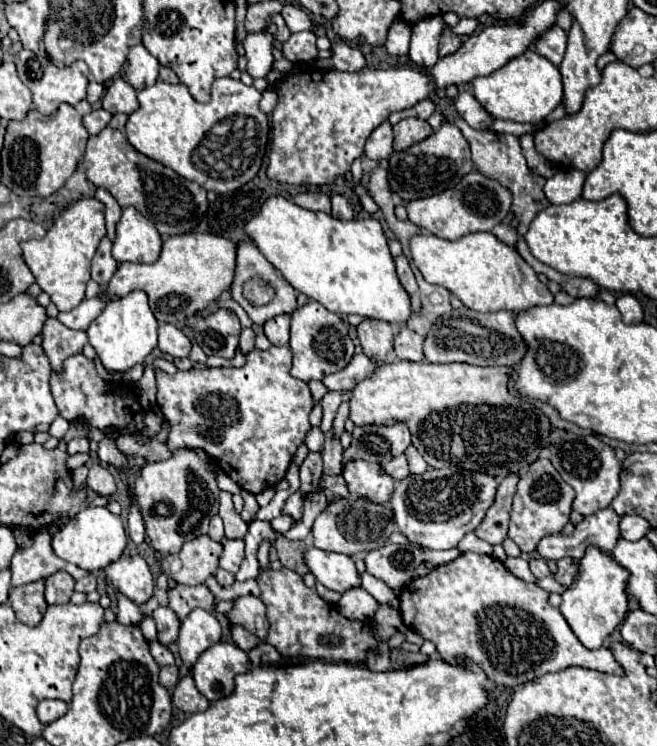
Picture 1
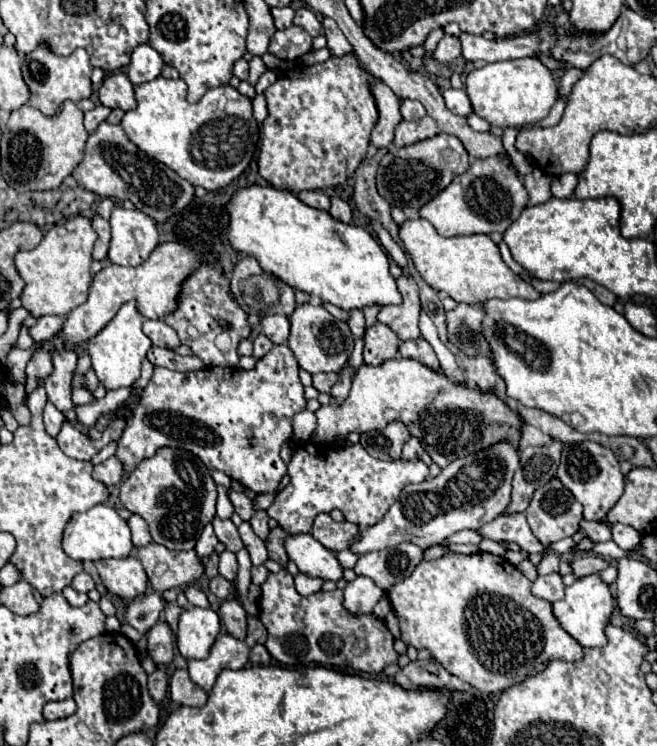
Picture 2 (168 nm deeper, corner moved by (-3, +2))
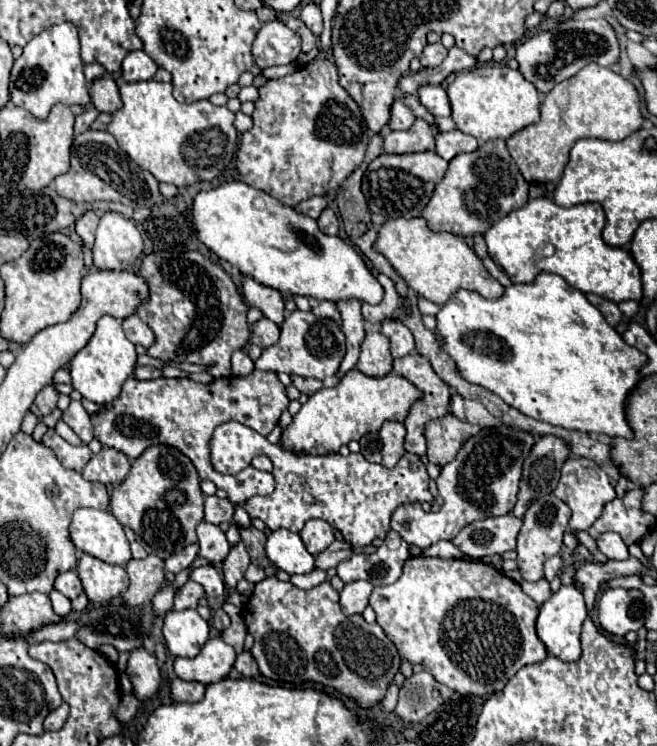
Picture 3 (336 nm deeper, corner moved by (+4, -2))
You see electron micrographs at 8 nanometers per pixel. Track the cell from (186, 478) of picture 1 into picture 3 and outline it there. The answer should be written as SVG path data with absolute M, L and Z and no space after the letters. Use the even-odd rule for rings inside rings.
M150 446L132 468L124 482L112 490L110 510L120 524L134 530L136 540L148 554L168 558L196 542L196 526L204 520L204 494L194 464L172 446Z

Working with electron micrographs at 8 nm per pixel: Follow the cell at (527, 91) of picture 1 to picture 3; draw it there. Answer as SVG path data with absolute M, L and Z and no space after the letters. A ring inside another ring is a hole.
M486 64L458 72L446 92L452 104L452 120L456 122L456 128L474 136L478 142L494 138L506 140L528 124L540 120L540 96L536 86L528 84L518 70L512 70L506 64Z

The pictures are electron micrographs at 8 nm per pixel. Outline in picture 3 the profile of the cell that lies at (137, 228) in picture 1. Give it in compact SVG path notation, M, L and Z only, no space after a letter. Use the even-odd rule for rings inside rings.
M106 212L100 218L96 230L96 242L92 248L94 266L100 270L128 270L140 258L144 250L144 240L134 220L124 218L118 212Z

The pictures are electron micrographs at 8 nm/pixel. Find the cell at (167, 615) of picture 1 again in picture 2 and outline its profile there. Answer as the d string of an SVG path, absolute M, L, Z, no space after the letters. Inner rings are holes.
M157 622L147 634L147 652L157 668L167 668L173 660L173 634L167 622Z

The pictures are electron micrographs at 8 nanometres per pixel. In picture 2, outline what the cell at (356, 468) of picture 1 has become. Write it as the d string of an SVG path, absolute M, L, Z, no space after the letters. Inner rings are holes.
M307 442L295 448L291 462L287 464L287 472L289 484L277 492L273 504L267 508L269 518L277 520L277 524L287 534L309 532L315 516L321 512L331 512L333 508L341 510L343 516L359 528L375 526L409 482L417 484L429 478L429 466L419 458L383 462L371 458L361 444L335 450L315 442Z

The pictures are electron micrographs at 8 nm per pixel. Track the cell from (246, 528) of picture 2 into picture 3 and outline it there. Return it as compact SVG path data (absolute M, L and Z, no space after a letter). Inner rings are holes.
M240 540L240 542L236 542L236 548L230 550L228 558L226 558L224 564L222 564L224 582L226 582L228 586L236 588L236 584L244 578L244 572L246 572L246 568L248 568L248 564L250 564L250 556L248 556L248 552L246 552L244 542Z

